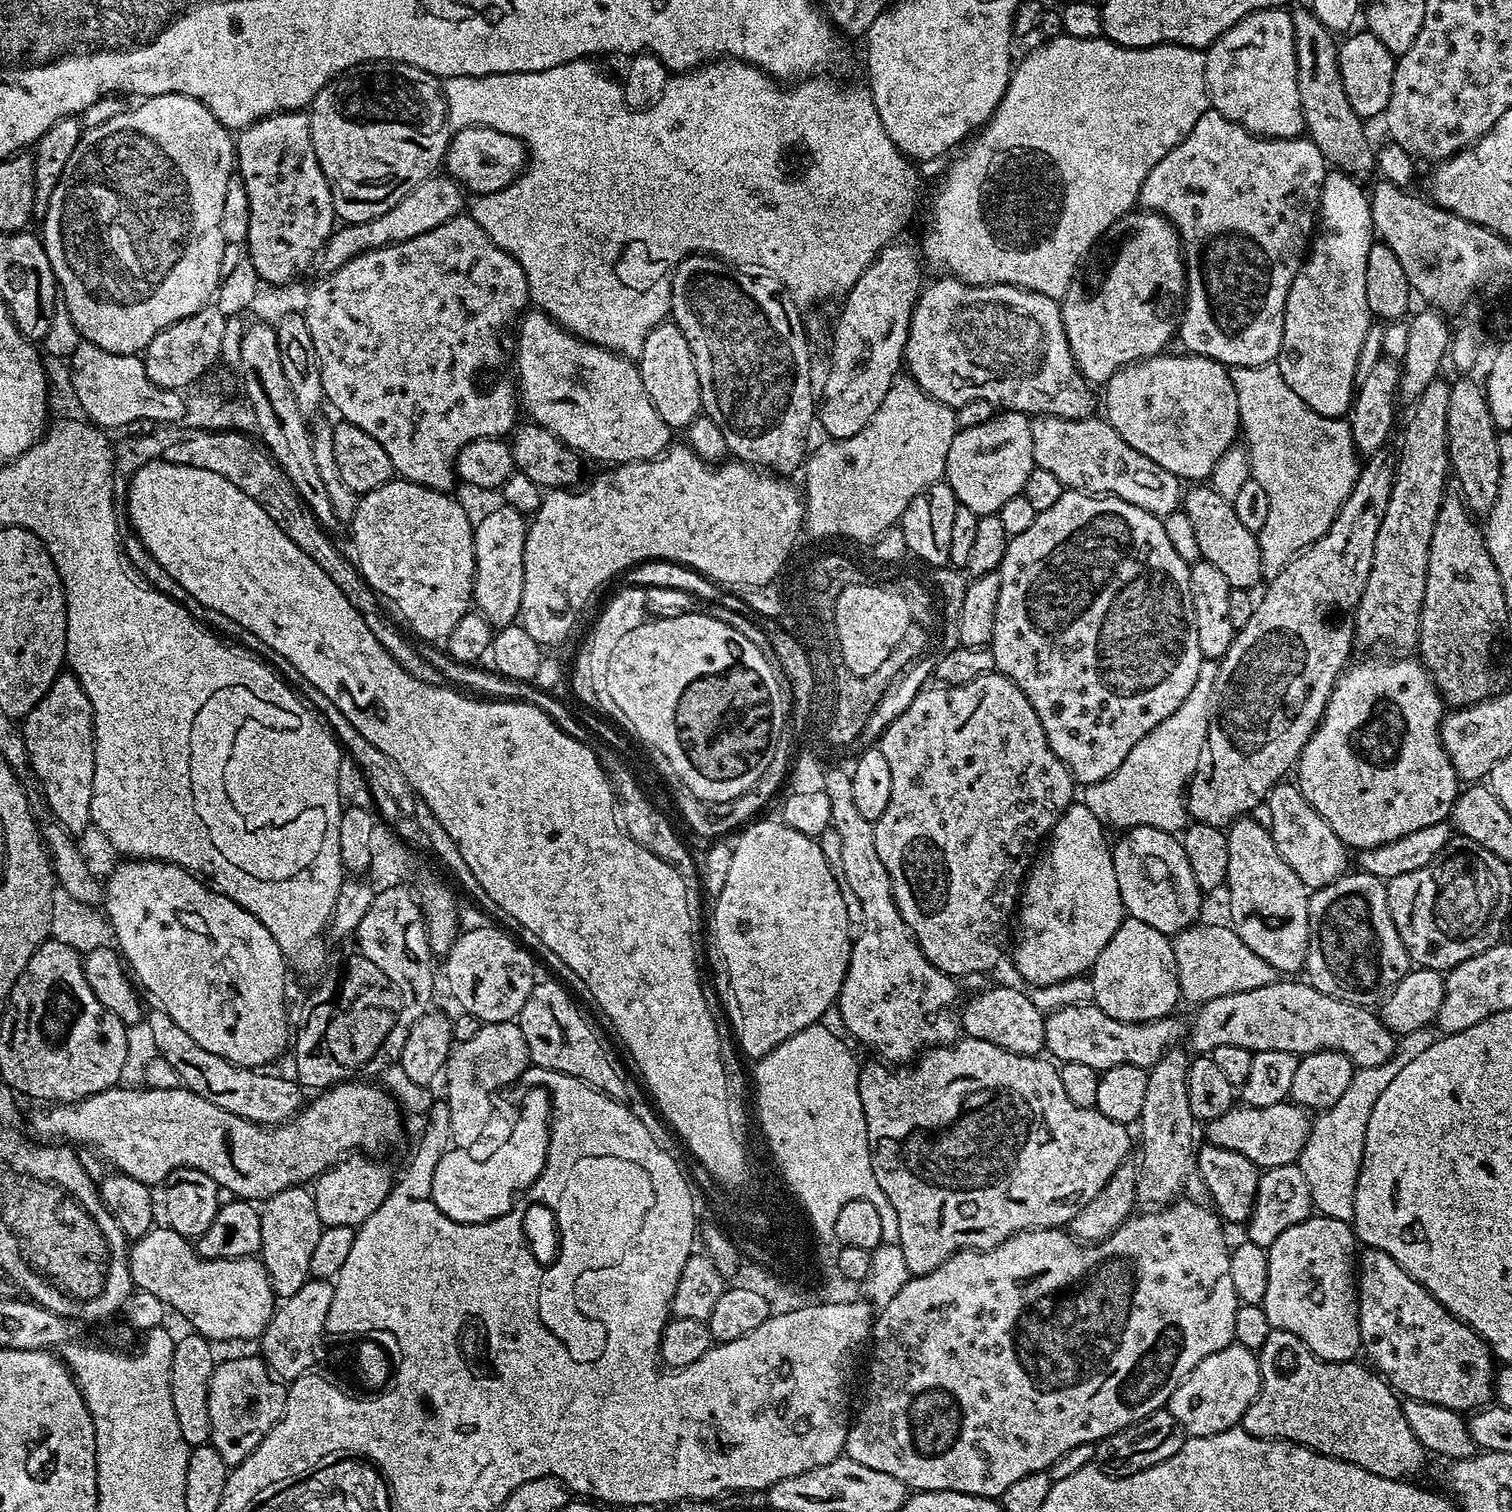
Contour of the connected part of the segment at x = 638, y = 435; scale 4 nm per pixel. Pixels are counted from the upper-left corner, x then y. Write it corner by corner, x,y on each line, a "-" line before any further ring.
532,310
519,321
520,337
516,340
516,356
514,352
514,379
518,385
518,400
529,412
531,419
535,423
542,425
546,430
550,430
564,444
568,444
572,449
580,453
581,457
592,460
605,460
608,466
619,466
631,464
638,460
654,460
661,455
673,443
674,432
666,422
662,422
662,414
654,410
654,402
650,402
650,394
642,386
639,367
629,357
619,356
617,352
612,352
609,348
603,348
597,344
592,344
588,340
580,340
572,332
566,332
561,324
557,324
551,316
539,310

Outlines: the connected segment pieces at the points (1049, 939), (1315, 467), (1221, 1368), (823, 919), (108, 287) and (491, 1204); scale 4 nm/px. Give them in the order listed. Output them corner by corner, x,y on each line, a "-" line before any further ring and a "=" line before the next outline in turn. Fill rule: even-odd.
1083,802
1072,803
1065,812
1060,813
1058,822
1052,827
1051,833
1047,837
1046,847
1043,849
1042,855
1033,863
1022,885
1022,891
1018,897
1018,919
1014,924
1014,948
1016,944
1016,972
1028,983
1028,986
1057,984
1063,980
1070,980
1073,976
1084,976
1096,963
1098,954
1102,954
1106,942
1110,942
1114,930
1118,930
1118,926
1126,918
1122,894
1118,890
1118,877
1114,875
1110,840
1104,837
1104,832
1106,832
1105,825
1101,824
1098,818
1094,818
1094,814
=
1279,363
1229,367
1228,374
1238,398
1239,427
1242,436
1248,439
1246,451
1250,476
1265,488
1270,501
1266,526
1262,526
1258,534
1264,567
1263,579
1269,581
1280,573
1286,562
1299,556
1304,549
1318,542
1326,530
1330,530
1330,522
1334,522
1342,502
1346,502
1362,464
1353,449
1352,431
1347,419
1323,416
1310,410
1310,406
1306,406
1306,402
1302,402
1302,398
1298,398
1290,386
1286,386
=
1235,1342
1227,1344
1222,1350
1202,1358
1190,1374
1176,1387
1174,1394
1168,1399
1166,1410
1174,1414
1174,1418
1188,1436
1209,1436
1222,1434
1226,1430
1237,1427
1243,1421
1246,1410
1256,1400
1260,1393
1260,1361
1257,1353
1250,1348
1244,1348
=
779,819
760,820
749,823
739,833
740,841
734,844
734,862
730,862
730,874
726,878
726,886
722,886
722,894
715,897
716,909
712,912
712,928
716,931
716,948
724,959
724,968
728,971
728,984
732,987
732,996
740,1007
741,1024
735,1025
734,1031
738,1037
738,1047
745,1057
759,1058
776,1048
798,1030
806,1030
811,1024
823,1021
828,1007
837,1003
840,987
844,985
844,976
848,972
848,959
852,953
854,937
848,932
846,922
846,902
840,893
840,881
834,878
830,866
822,854
819,843
806,834
798,834
790,826
=
178,94
149,96
137,108
120,112
109,118
105,124
92,128
81,135
70,162
54,190
48,203
48,212
42,218
44,249
50,258
50,266
56,275
59,291
64,294
70,318
73,319
81,337
87,343
98,346
114,354
133,355
143,353
148,344
162,330
182,318
190,318
198,309
205,307
217,295
225,271
224,251
226,245
222,238
222,201
226,198
226,182
234,175
234,136
224,127
211,110
200,100
-
100,228
108,234
108,250
100,250
=
528,1088
520,1104
520,1117
508,1141
493,1156
475,1160
471,1151
453,1147
444,1152
434,1170
432,1202
454,1222
484,1224
513,1211
516,1192
531,1189
542,1174
548,1153
548,1130
552,1122
552,1097
544,1088

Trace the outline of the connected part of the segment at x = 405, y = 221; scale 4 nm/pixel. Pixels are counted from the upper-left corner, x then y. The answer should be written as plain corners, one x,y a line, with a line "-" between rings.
431,176
424,180
410,194
406,194
405,198
400,199
386,214
368,223
343,225
335,229
318,254
318,264
324,268
323,271
331,274
346,262
370,249
384,248
386,245
408,241
410,238
417,237
418,234
436,229
450,219
455,219
463,211
463,189
451,177
438,177

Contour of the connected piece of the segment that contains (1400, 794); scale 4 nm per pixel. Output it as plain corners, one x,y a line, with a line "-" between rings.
1419,659
1412,660
1368,660
1365,664
1356,664
1345,667
1340,677
1336,679
1335,686
1324,708
1324,717
1320,719
1320,725
1312,732
1312,737
1306,742
1306,746
1300,752
1298,761
1298,772
1300,768
1300,780
1298,787
1300,793
1330,822
1334,834
1352,850
1361,848
1373,848
1382,846
1386,842
1394,842
1406,834
1414,834
1414,830
1422,830
1422,826
1434,826
1443,824
1451,817
1452,805
1456,802
1458,795
1458,777
1446,750
1440,744
1440,721
1446,715
1446,704
1432,677
1428,675
1428,669
1420,663

